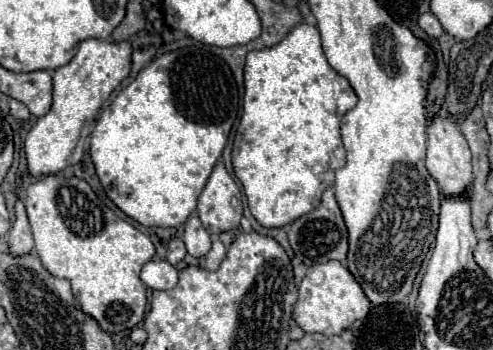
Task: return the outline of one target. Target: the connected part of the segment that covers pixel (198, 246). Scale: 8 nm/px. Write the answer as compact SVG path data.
M192 215L188 221L186 221L186 231L184 231L184 243L186 243L186 249L192 257L200 259L204 257L208 251L210 251L210 245L212 245L212 237L210 233L202 227L200 219L196 215Z

